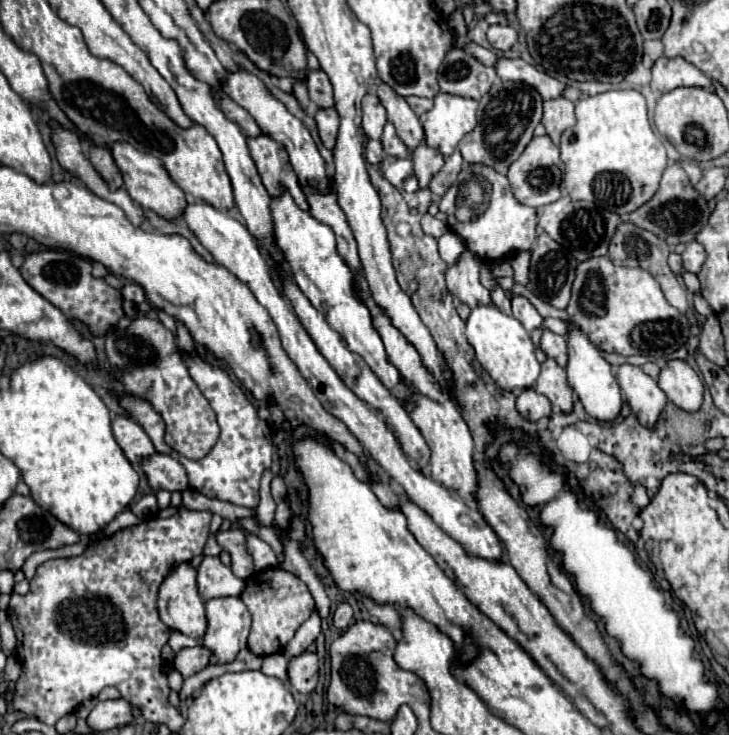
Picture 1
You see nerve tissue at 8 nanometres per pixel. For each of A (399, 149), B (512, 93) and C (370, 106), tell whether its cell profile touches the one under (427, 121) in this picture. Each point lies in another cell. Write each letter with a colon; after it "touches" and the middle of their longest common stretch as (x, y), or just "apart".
A: apart
B: touches (474, 125)
C: apart

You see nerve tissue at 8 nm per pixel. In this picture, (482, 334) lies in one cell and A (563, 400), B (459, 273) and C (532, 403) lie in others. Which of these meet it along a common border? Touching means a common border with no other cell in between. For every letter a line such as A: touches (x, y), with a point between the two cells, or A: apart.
A: touches (537, 376)
B: touches (481, 305)
C: touches (524, 388)

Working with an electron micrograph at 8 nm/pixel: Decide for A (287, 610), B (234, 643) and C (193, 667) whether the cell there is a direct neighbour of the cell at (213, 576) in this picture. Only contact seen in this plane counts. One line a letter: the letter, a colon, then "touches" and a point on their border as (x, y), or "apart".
A: touches (244, 588)
B: touches (222, 596)
C: apart

